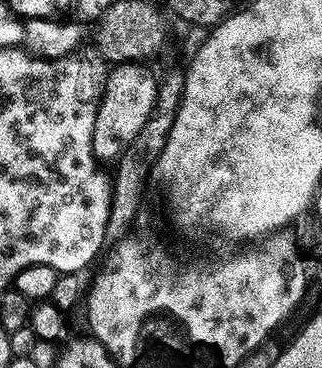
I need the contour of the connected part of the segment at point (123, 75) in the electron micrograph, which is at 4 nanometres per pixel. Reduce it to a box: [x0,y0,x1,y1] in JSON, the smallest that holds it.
[93,64,160,163]

